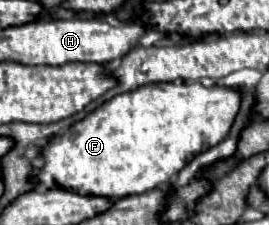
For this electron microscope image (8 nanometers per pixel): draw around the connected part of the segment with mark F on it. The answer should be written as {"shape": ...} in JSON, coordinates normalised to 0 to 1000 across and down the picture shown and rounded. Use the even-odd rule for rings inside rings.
{"shape":[[[595,364],[550,373],[491,409],[461,409],[387,453],[372,480],[335,498],[312,533],[283,542],[223,622],[178,631],[156,658],[171,729],[134,764],[126,800],[149,818],[223,818],[245,844],[297,862],[357,862],[394,880],[461,880],[483,862],[535,862],[595,818],[639,809],[647,782],[736,684],[766,676],[773,649],[810,649],[885,516],[900,462],[900,409],[848,382],[751,382],[743,364]]]}

